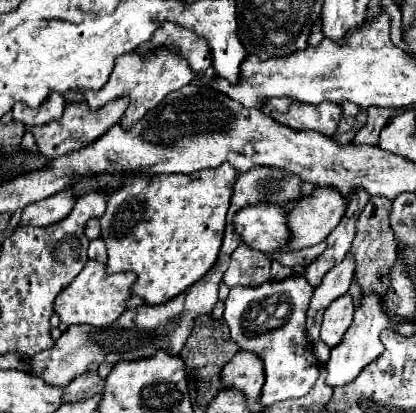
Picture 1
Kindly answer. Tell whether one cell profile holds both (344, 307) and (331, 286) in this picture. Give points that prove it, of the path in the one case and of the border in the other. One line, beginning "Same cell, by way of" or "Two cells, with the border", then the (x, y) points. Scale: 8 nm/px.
Two cells, with the border (318, 338), (320, 336), (321, 324), (326, 309), (330, 306), (330, 303), (332, 303), (332, 301), (339, 299), (342, 295), (345, 295), (348, 292)

